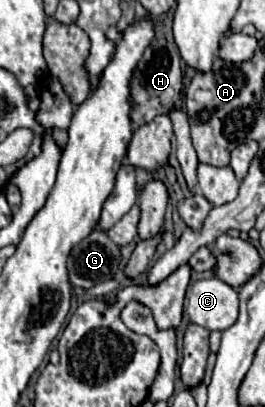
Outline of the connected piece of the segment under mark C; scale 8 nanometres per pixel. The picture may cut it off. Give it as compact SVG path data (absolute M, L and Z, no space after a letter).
M219 278L197 280L187 290L187 314L193 324L223 332L237 320L237 292Z

